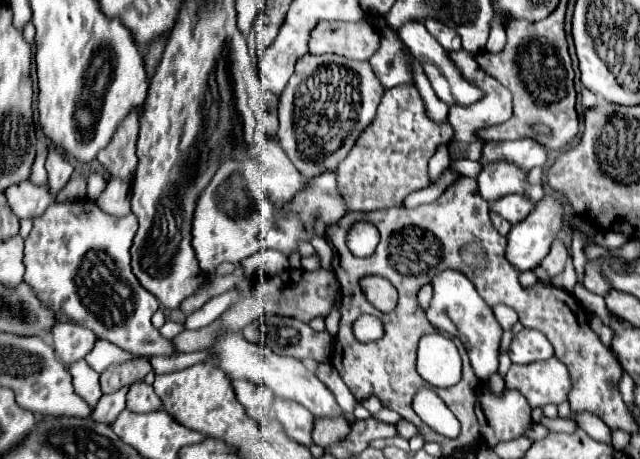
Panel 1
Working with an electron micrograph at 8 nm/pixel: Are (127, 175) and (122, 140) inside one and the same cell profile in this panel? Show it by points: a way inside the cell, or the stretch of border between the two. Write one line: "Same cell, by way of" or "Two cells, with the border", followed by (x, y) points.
Same cell, by way of (130, 158)

